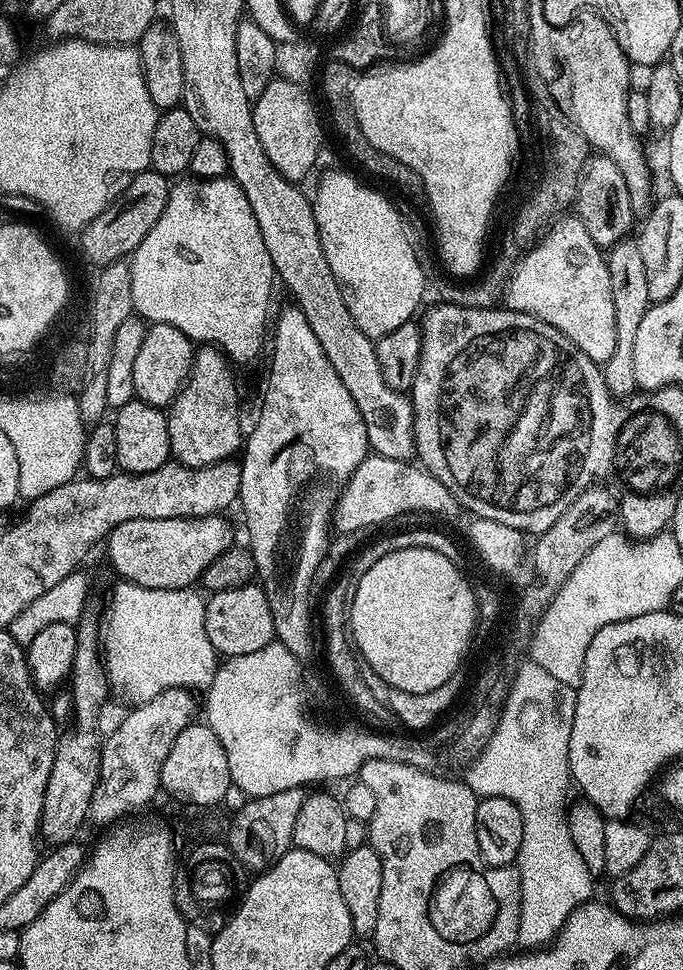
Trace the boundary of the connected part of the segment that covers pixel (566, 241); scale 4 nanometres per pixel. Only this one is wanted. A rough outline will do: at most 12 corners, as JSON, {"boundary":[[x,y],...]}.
{"boundary":[[578,218],[523,253],[506,304],[604,366],[616,311]]}

